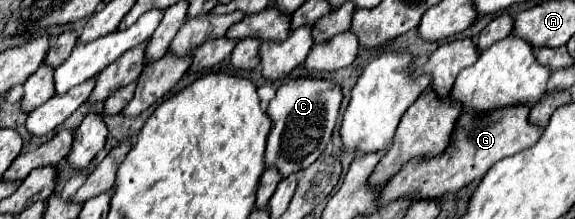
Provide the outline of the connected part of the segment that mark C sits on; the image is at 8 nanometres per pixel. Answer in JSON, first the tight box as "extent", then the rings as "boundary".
{"extent":[266,77,342,177],"boundary":[[[294,77],[282,83],[276,97],[268,105],[268,115],[274,123],[268,145],[266,145],[266,165],[276,165],[282,177],[302,171],[312,165],[328,147],[332,131],[338,121],[338,111],[342,105],[342,91],[332,79],[322,77]]]}

